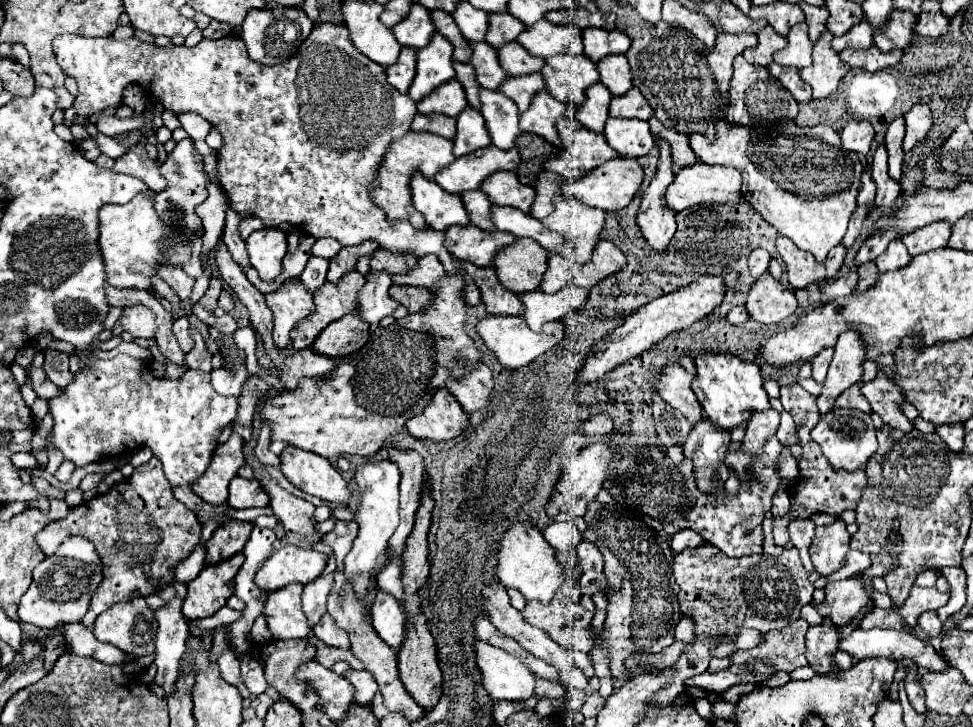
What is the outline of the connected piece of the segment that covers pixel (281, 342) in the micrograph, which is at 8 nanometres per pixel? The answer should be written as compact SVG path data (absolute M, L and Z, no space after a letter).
M296 282L278 288L276 292L270 292L266 296L266 304L274 314L274 330L272 330L274 344L282 356L290 356L288 352L292 348L290 330L314 312L312 296L300 282Z

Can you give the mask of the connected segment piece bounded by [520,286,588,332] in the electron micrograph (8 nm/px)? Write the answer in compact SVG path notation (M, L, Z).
M566 286L564 290L556 292L556 294L544 294L540 290L534 290L534 292L524 292L520 296L526 312L524 312L524 320L528 322L528 326L534 330L534 332L540 332L540 326L544 322L550 322L550 320L564 320L570 312L578 312L582 308L582 304L588 300L588 290L580 290L580 286Z

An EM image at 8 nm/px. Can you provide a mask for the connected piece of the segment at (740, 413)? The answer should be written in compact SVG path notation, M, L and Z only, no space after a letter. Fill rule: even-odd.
M702 354L694 360L698 376L694 382L694 394L698 398L698 402L704 408L704 414L708 416L708 420L716 426L720 426L724 432L730 432L732 428L746 424L748 416L752 412L760 412L760 410L768 410L770 402L768 402L768 394L764 390L764 380L760 376L760 370L756 364L744 362L736 356L730 354Z

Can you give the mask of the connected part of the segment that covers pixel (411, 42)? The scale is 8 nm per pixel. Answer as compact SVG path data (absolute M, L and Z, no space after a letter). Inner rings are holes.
M412 4L408 18L404 18L404 22L398 22L392 32L402 46L420 50L430 44L434 34L434 22L430 18L430 12L424 10L424 6Z

